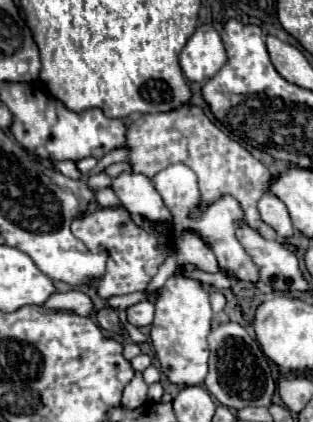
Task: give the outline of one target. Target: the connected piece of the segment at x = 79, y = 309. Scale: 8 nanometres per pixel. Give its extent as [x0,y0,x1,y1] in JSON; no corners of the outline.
[43,290,93,316]

